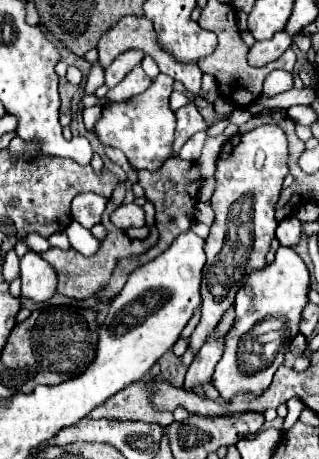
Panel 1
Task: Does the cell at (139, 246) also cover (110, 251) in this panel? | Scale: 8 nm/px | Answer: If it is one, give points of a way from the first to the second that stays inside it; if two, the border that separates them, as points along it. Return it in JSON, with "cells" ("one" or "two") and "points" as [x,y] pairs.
{"cells":"one","points":[[124,250]]}

